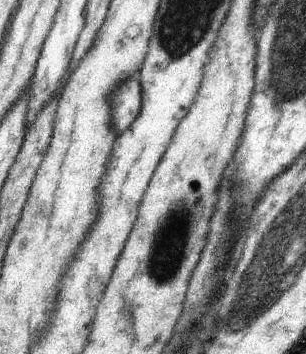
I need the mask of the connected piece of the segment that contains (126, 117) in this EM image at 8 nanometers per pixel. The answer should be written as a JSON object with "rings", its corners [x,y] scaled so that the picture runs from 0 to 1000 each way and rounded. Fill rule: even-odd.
{"rings":[[[454,212],[405,226],[373,266],[359,271],[366,305],[366,356],[395,379],[431,359],[461,328],[467,297],[467,254]]]}

